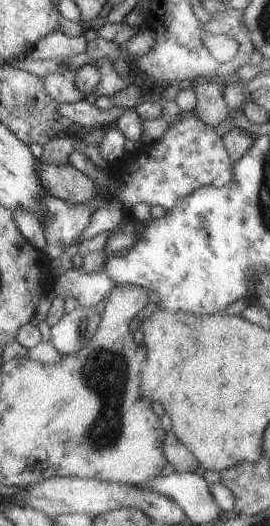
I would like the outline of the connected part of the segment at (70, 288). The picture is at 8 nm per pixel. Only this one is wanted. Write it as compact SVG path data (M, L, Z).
M73 268L64 275L52 278L51 291L63 301L73 298L77 306L94 307L116 285L102 268L92 274L84 274Z

